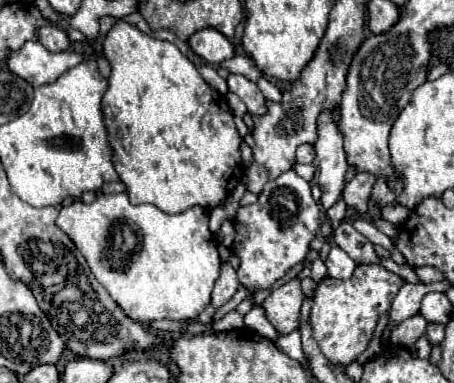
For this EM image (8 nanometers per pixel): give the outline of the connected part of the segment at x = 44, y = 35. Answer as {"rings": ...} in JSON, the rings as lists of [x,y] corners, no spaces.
{"rings":[[[45,25],[37,29],[37,39],[49,49],[49,51],[65,51],[69,47],[69,37],[65,31],[61,31],[57,25]]]}

